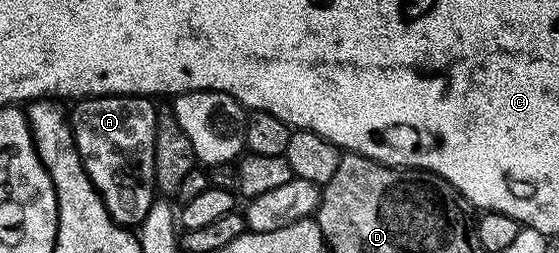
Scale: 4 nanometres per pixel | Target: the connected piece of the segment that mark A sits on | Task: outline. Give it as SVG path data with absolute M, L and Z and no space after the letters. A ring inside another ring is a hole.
M86 96L70 108L72 133L78 154L90 182L104 199L106 210L116 224L139 226L146 218L152 201L158 196L154 178L154 138L156 137L157 105L147 96Z

